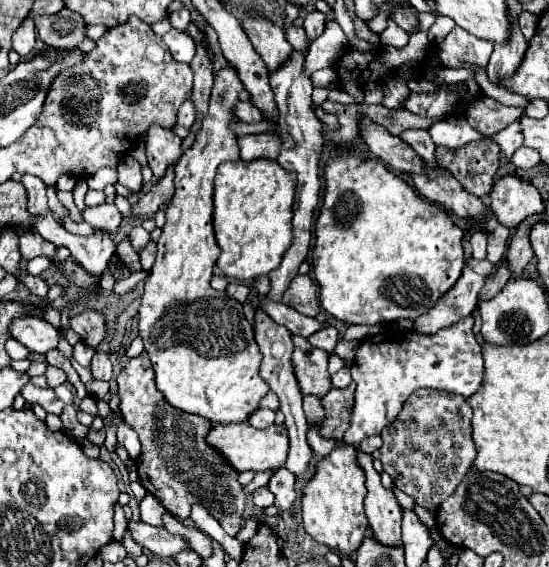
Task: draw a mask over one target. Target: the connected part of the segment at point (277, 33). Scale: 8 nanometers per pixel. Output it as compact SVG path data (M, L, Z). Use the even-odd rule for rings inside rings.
M243 19L241 25L269 71L277 69L291 55L293 49L285 39L283 27L277 27L269 19Z

